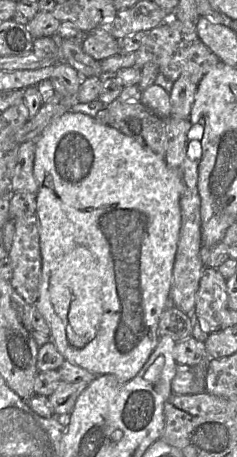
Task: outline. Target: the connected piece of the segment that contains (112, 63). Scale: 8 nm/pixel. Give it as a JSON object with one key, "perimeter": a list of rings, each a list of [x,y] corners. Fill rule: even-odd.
{"perimeter":[[[171,16],[160,26],[146,32],[138,50],[128,54],[114,55],[101,60],[100,64],[105,76],[115,75],[122,68],[142,69],[148,62],[156,63],[159,72],[173,83],[180,77],[186,77],[198,86],[202,78],[220,62],[220,59],[199,38],[196,24],[181,22]]]}

